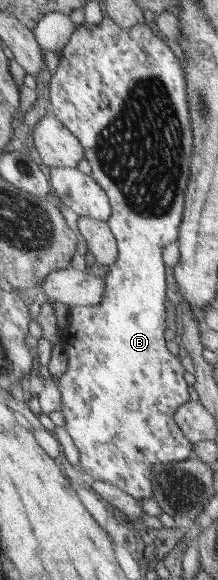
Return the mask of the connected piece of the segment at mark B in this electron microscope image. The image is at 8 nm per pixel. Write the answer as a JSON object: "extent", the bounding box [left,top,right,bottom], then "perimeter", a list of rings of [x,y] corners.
{"extent":[49,16,192,501],"perimeter":[[[109,16],[104,17],[99,23],[90,27],[82,24],[75,26],[69,36],[65,47],[56,54],[58,63],[55,73],[49,80],[49,105],[51,113],[67,127],[69,131],[79,140],[79,145],[83,148],[84,158],[87,160],[91,170],[93,181],[106,193],[110,205],[110,214],[106,222],[113,234],[118,256],[116,262],[110,266],[102,279],[102,295],[100,302],[93,306],[72,306],[68,311],[68,327],[63,329],[56,342],[60,350],[65,354],[65,371],[57,378],[56,388],[60,393],[60,406],[64,421],[65,431],[75,444],[78,451],[77,472],[86,481],[105,482],[109,486],[120,489],[135,501],[141,501],[152,497],[152,469],[155,464],[179,463],[192,457],[189,440],[182,434],[178,424],[174,422],[173,415],[179,406],[190,400],[187,394],[187,387],[183,381],[183,367],[181,363],[169,355],[165,349],[165,339],[163,339],[163,295],[165,295],[165,278],[163,276],[163,264],[161,260],[161,249],[167,243],[174,242],[178,236],[179,224],[184,208],[184,193],[189,179],[189,163],[191,163],[191,129],[189,129],[189,90],[186,87],[185,67],[177,61],[177,57],[171,53],[169,45],[153,33],[145,22],[137,25],[122,28]]]}

